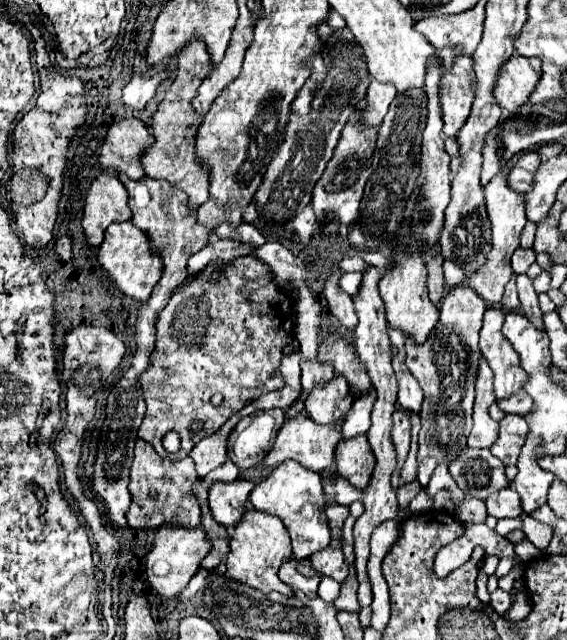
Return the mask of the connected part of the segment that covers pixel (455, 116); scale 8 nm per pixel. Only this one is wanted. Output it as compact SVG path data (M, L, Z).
M458 57L456 65L444 75L442 85L442 117L444 133L456 139L456 133L462 129L470 115L470 107L476 99L476 73L472 57Z

